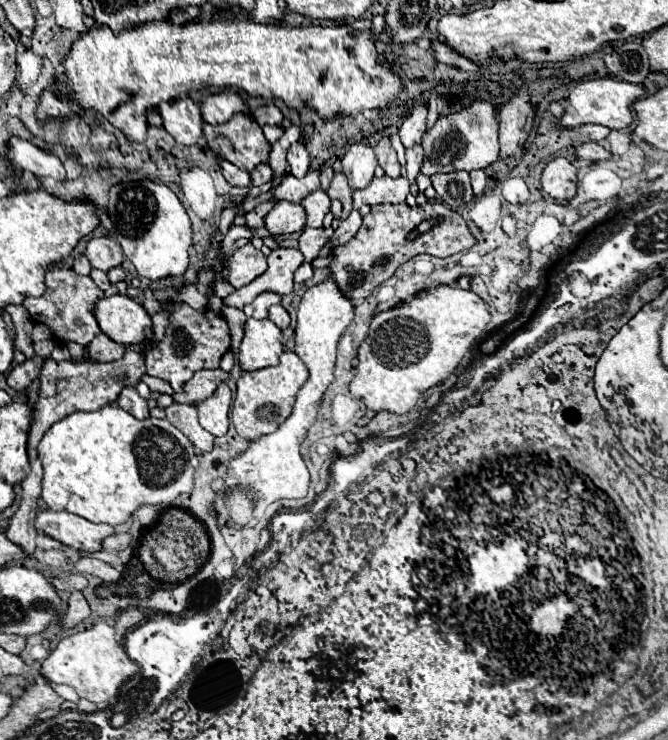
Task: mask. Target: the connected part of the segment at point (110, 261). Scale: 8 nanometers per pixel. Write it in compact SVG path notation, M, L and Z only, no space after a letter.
M92 238L86 246L86 256L92 264L92 268L98 268L102 272L108 272L124 262L124 252L118 242L110 238Z

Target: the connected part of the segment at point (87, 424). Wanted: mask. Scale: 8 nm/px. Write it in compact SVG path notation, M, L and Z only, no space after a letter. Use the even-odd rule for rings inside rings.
M110 404L110 406L104 406L100 410L94 410L94 412L74 412L66 418L62 418L60 422L56 422L46 434L44 438L40 440L40 446L38 446L38 454L40 454L40 462L44 466L44 480L42 480L42 500L48 504L50 510L66 510L66 512L72 512L72 514L78 514L90 522L106 522L110 526L116 526L116 524L124 524L130 520L132 512L144 504L154 504L154 506L160 506L160 508L168 508L180 494L184 492L190 492L194 488L194 468L190 464L190 458L194 456L194 446L192 442L176 428L172 426L168 420L158 420L158 418L146 418L146 420L136 420L130 412L122 410L120 406L116 404Z

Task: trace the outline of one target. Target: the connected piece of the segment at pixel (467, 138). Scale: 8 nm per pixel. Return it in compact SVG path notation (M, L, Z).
M472 102L472 106L442 116L436 120L434 128L424 134L421 142L424 150L424 161L420 172L426 176L438 172L456 172L456 170L480 170L498 160L498 114L492 104L486 102Z

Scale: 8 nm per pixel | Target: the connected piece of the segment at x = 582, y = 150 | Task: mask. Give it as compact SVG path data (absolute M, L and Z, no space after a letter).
M596 142L580 144L580 146L576 148L576 154L578 154L580 158L588 158L588 160L592 160L592 162L608 160L608 158L610 158L610 152L608 152L608 150L604 150L604 148L602 148L600 144L596 144Z

